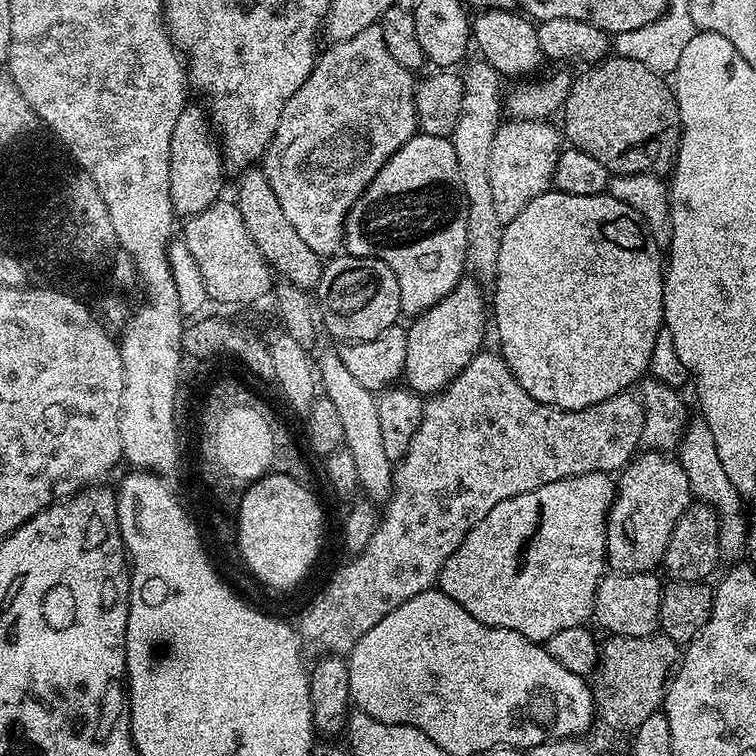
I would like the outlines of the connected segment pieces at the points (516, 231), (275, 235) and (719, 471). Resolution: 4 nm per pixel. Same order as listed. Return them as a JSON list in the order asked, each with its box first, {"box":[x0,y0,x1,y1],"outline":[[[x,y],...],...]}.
[{"box":[490,190,666,410],"outline":[[[549,190],[543,192],[518,218],[514,218],[504,226],[502,246],[498,250],[498,266],[496,267],[496,297],[491,297],[490,312],[496,315],[496,336],[500,339],[499,355],[508,363],[508,369],[518,378],[522,390],[530,394],[538,402],[552,404],[556,408],[566,410],[582,410],[594,406],[620,392],[629,391],[632,383],[639,381],[648,372],[648,363],[654,354],[654,342],[658,338],[664,323],[664,274],[666,260],[662,255],[661,245],[657,244],[644,219],[626,202],[618,202],[618,198],[610,195],[579,196]]]},{"box":[235,166,324,290],"outline":[[[253,166],[243,173],[240,185],[236,188],[235,199],[240,206],[242,222],[246,222],[246,230],[258,249],[261,257],[269,265],[272,264],[281,272],[283,279],[295,287],[312,290],[320,283],[320,276],[324,272],[322,258],[302,242],[300,235],[294,231],[294,226],[286,219],[278,198],[268,181],[263,167]]]},{"box":[676,418,750,564],"outline":[[[702,418],[691,419],[683,430],[682,437],[676,448],[676,456],[686,470],[690,481],[692,495],[701,503],[709,504],[716,512],[719,524],[719,550],[723,563],[732,564],[741,559],[747,547],[750,533],[746,530],[746,518],[741,509],[744,507],[743,496],[726,476],[726,470],[719,461],[717,446],[710,428]]]}]

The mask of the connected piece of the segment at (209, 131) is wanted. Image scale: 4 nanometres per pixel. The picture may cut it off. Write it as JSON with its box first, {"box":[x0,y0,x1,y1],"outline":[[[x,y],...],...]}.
{"box":[170,103,226,217],"outline":[[[189,103],[178,114],[178,126],[170,138],[170,202],[177,217],[202,214],[221,199],[226,165],[210,117],[203,107]]]}

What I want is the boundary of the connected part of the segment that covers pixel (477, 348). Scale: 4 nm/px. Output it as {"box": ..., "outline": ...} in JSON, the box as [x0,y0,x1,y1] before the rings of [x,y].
{"box":[403,278,486,394],"outline":[[[461,278],[430,310],[420,313],[408,328],[406,362],[403,379],[407,387],[421,394],[435,394],[443,390],[455,376],[462,374],[466,366],[485,347],[484,312],[486,316],[486,296],[481,281],[476,278]]]}

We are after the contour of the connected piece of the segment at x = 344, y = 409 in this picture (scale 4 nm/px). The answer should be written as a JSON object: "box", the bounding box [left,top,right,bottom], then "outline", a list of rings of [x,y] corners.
{"box":[318,351,394,502],"outline":[[[339,351],[324,352],[318,356],[318,384],[323,395],[334,402],[338,410],[342,430],[344,431],[344,445],[350,458],[354,458],[354,466],[358,470],[359,489],[367,499],[373,502],[387,501],[392,492],[392,477],[394,462],[386,458],[386,450],[382,443],[380,423],[378,423],[378,396],[377,393],[366,390],[350,370],[342,362]]]}

